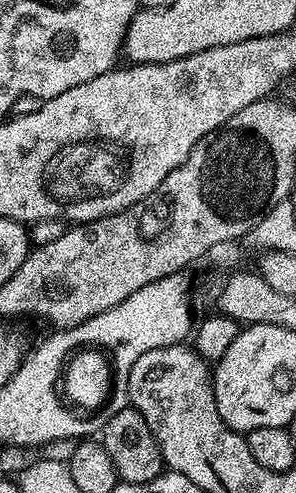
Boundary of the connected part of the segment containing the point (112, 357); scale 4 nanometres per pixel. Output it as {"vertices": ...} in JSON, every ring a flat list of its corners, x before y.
{"vertices":[[73,342,61,362,57,362,57,378,53,378,53,394,63,412,81,422,105,418,105,410,117,398,117,378,121,375,121,366,117,366,117,350,105,346,105,342]]}

